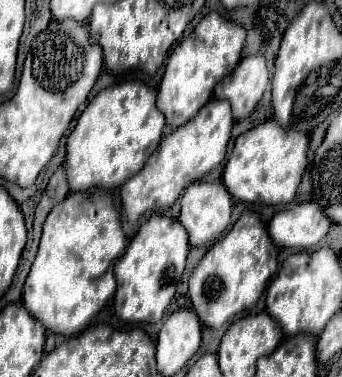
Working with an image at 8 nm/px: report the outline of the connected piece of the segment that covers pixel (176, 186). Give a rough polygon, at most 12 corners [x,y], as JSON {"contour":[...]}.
{"contour":[[211,99],[121,185],[127,221],[171,207],[227,153],[229,101]]}

